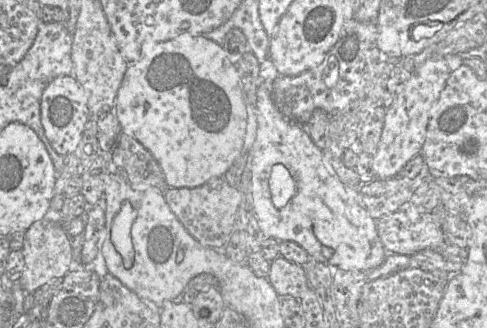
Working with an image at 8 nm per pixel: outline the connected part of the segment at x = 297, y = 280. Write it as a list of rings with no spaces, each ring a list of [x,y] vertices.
[[[281,255],[271,261],[268,280],[282,297],[299,299],[309,286],[304,266],[291,262]]]

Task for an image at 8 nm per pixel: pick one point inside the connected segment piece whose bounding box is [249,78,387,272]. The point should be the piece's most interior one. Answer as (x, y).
(296, 196)

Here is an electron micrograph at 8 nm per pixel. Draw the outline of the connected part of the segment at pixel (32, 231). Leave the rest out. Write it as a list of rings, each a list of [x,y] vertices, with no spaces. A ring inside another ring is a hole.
[[[45,218],[33,223],[26,230],[22,252],[24,270],[18,282],[26,294],[35,292],[54,278],[63,278],[74,266],[70,238],[64,226]]]

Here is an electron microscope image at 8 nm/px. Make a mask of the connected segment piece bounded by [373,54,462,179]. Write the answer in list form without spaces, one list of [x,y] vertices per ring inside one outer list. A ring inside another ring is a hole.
[[[457,54],[429,59],[416,68],[409,80],[402,83],[395,99],[386,109],[381,137],[373,155],[375,178],[396,177],[403,167],[421,152],[435,99],[441,95],[449,82],[449,73],[453,73],[461,64],[462,61]]]

